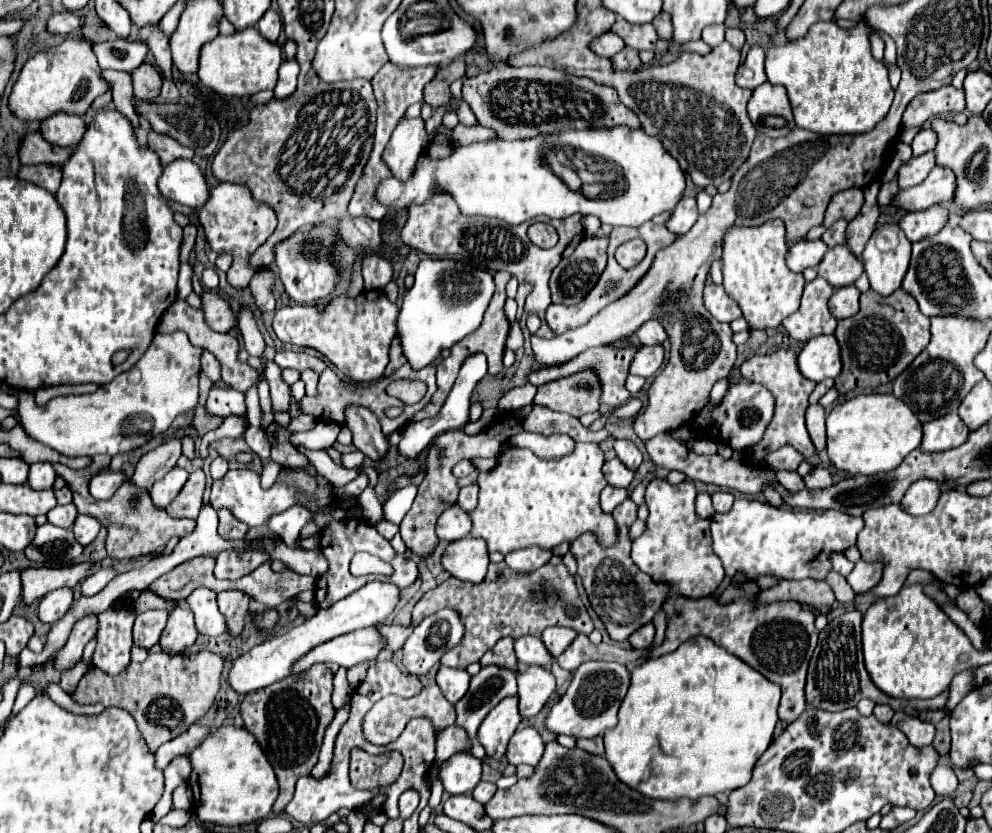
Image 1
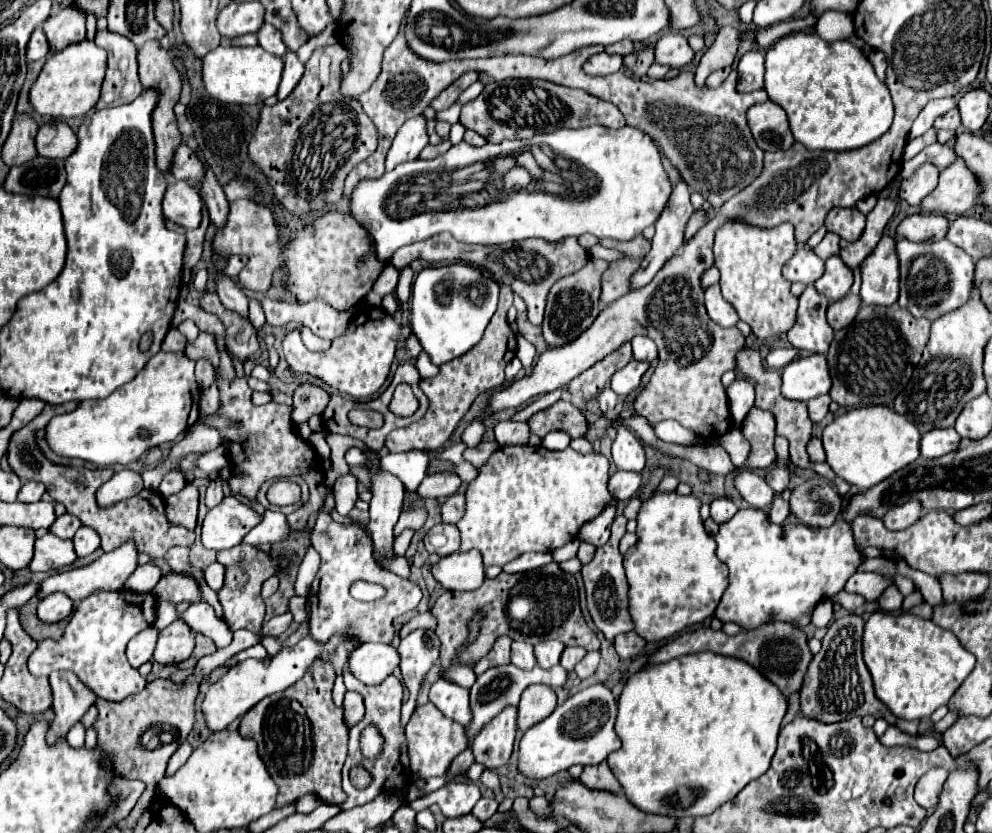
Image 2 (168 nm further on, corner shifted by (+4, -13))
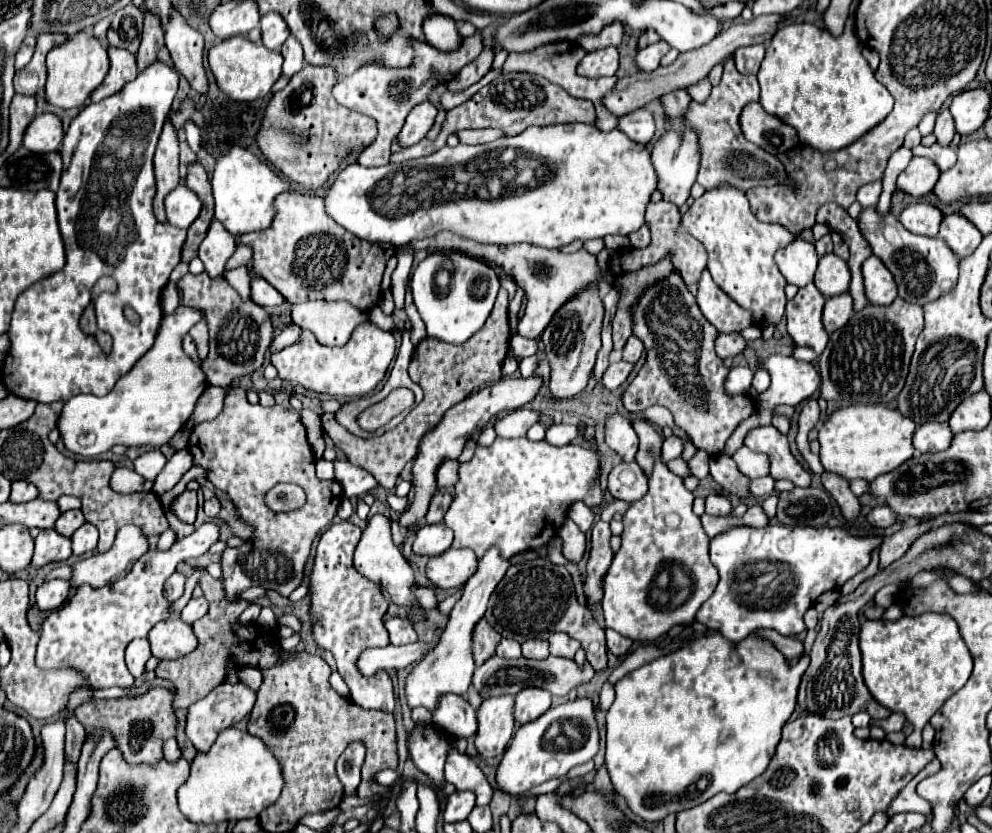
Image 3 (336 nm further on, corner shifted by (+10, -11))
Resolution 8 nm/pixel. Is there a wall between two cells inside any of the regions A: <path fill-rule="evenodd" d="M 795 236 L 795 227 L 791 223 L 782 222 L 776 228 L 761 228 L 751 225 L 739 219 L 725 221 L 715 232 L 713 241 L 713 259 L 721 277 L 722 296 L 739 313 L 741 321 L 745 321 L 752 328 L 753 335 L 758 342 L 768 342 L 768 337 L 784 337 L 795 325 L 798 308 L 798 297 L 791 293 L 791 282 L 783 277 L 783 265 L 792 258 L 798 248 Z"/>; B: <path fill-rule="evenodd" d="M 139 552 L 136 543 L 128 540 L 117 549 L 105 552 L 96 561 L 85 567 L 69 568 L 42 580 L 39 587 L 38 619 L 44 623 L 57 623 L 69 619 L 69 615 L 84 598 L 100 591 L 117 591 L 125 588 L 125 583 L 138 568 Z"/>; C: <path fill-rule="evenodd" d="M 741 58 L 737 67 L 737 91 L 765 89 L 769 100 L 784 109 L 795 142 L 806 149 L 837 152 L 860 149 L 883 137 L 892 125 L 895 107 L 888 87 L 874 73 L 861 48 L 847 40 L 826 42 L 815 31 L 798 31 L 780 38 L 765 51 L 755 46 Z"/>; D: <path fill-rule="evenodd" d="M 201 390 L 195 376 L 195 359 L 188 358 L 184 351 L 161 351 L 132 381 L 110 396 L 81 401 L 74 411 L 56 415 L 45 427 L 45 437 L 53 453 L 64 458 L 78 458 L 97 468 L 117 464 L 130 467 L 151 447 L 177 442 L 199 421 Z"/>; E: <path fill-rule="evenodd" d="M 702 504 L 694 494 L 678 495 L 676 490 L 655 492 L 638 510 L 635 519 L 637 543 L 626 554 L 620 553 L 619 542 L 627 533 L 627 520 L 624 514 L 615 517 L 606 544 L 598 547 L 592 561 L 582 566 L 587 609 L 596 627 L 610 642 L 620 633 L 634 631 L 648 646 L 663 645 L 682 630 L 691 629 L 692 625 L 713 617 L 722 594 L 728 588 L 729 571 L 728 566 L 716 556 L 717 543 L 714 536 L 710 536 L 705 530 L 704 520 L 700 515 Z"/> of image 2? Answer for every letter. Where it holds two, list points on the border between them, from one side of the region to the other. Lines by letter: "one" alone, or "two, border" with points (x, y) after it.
A: one
B: two, border (40, 598), (50, 592), (61, 591), (70, 599), (74, 606)
C: two, border (764, 51), (764, 70), (763, 88)
D: one
E: two, border (623, 554), (622, 566), (627, 580), (628, 614), (633, 630)

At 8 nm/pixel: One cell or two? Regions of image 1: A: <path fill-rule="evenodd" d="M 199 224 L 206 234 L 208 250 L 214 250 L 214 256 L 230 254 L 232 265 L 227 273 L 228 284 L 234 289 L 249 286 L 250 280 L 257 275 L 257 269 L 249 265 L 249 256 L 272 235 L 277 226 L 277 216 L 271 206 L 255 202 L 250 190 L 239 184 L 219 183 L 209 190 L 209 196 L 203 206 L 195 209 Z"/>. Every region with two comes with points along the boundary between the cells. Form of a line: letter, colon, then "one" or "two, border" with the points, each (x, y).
A: one

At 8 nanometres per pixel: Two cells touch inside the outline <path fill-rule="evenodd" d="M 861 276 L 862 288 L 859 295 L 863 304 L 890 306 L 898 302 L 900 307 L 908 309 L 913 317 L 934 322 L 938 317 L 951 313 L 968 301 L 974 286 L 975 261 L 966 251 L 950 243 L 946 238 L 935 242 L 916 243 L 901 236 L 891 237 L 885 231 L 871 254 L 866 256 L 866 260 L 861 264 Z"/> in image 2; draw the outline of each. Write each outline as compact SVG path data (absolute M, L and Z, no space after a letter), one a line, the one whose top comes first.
M887 231L878 241L871 254L861 264L861 291L860 297L863 304L869 306L890 306L899 298L899 262L895 252L895 238Z
M896 236L895 252L899 262L898 304L913 317L934 322L945 313L964 306L974 286L975 261L966 251L945 239L916 243Z

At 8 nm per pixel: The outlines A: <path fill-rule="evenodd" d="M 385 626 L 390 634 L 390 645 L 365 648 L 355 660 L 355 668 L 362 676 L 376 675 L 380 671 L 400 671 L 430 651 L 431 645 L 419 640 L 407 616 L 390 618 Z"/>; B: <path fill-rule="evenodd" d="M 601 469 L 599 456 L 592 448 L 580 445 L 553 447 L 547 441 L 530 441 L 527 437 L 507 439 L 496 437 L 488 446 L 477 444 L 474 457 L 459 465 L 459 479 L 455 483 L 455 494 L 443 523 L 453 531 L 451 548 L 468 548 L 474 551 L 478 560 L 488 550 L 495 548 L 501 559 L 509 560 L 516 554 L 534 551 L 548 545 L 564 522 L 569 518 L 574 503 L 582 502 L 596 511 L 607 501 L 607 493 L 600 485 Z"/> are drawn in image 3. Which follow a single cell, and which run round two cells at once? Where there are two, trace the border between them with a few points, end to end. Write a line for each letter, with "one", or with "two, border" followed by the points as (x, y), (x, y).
A: two, border (419, 640), (401, 645), (390, 644)
B: one

